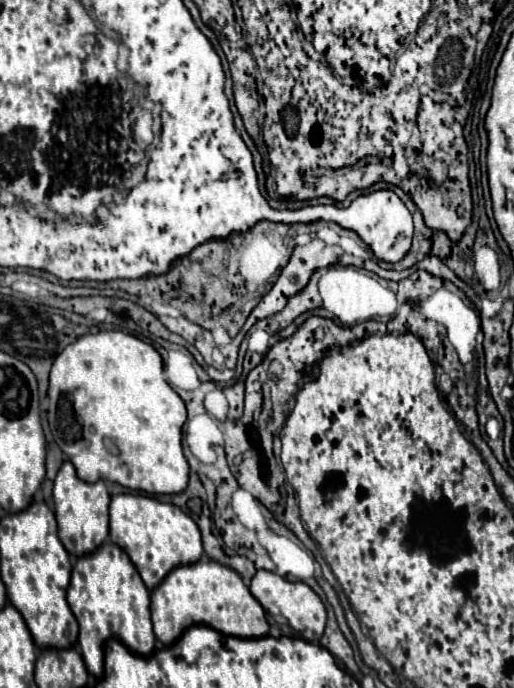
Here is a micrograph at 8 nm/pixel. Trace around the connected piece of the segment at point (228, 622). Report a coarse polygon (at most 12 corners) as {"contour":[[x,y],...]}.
{"contour":[[208,558],[172,570],[150,598],[172,646],[192,626],[236,638],[270,632],[232,568]]}

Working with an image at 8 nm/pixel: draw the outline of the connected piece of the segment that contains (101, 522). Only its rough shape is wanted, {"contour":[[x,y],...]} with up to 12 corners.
{"contour":[[64,462],[54,516],[64,548],[80,558],[108,538],[110,494]]}

